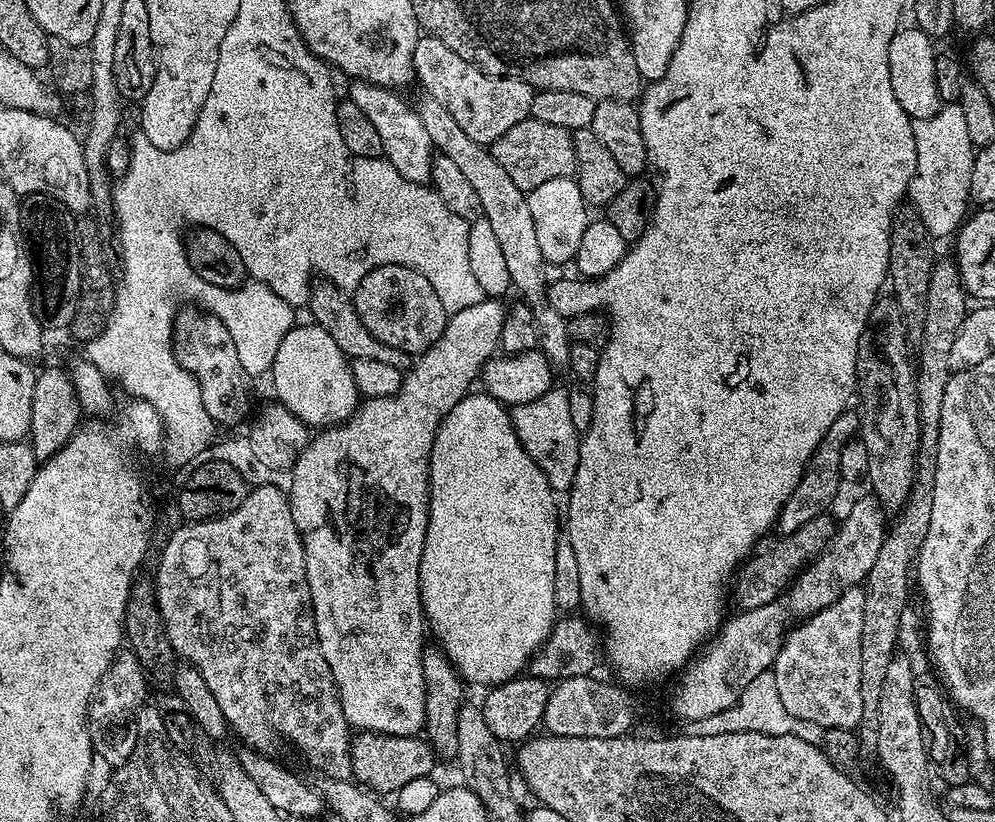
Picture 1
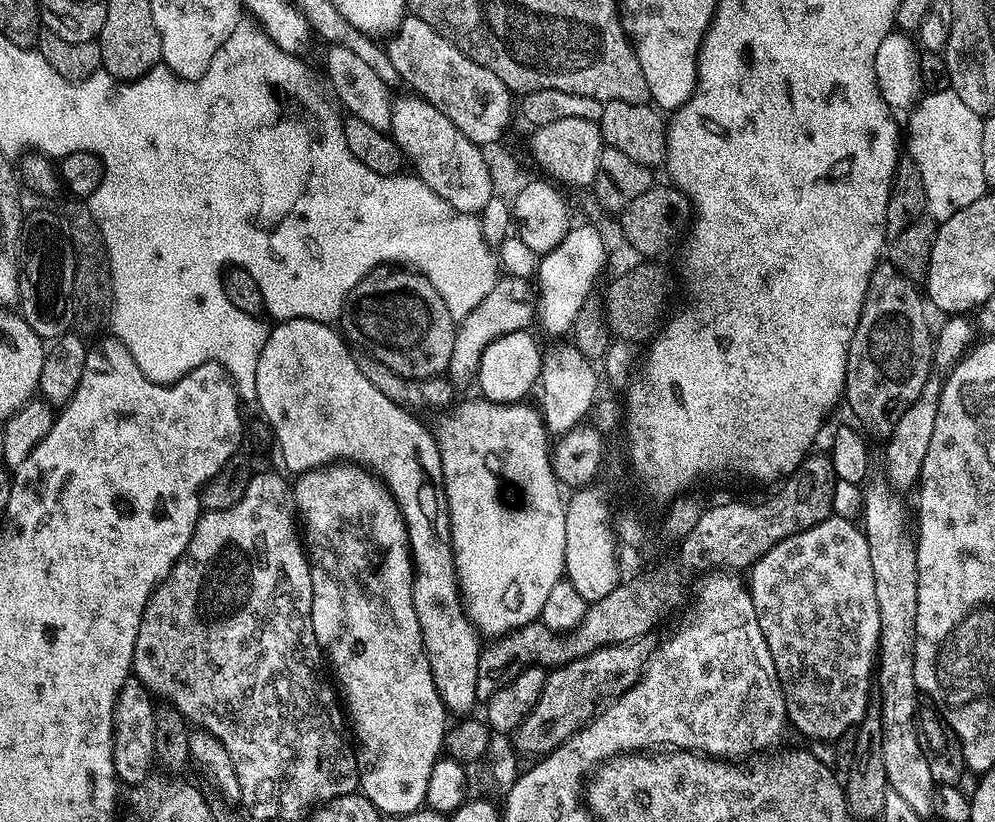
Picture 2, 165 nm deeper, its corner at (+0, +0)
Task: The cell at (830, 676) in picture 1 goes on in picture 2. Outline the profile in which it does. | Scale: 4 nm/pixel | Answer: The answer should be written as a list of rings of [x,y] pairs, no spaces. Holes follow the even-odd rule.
[[[833,514],[827,520],[818,522],[818,526],[810,526],[810,530],[802,530],[774,546],[769,552],[762,554],[750,569],[750,591],[754,610],[758,614],[758,626],[762,626],[762,634],[766,638],[766,646],[770,646],[770,654],[774,658],[774,670],[780,679],[782,694],[786,702],[789,725],[797,728],[812,742],[839,740],[847,728],[856,728],[863,719],[870,693],[874,688],[874,669],[878,663],[880,646],[880,619],[878,618],[878,598],[874,594],[874,569],[870,567],[870,546],[866,542],[863,531],[856,528],[839,514]]]

